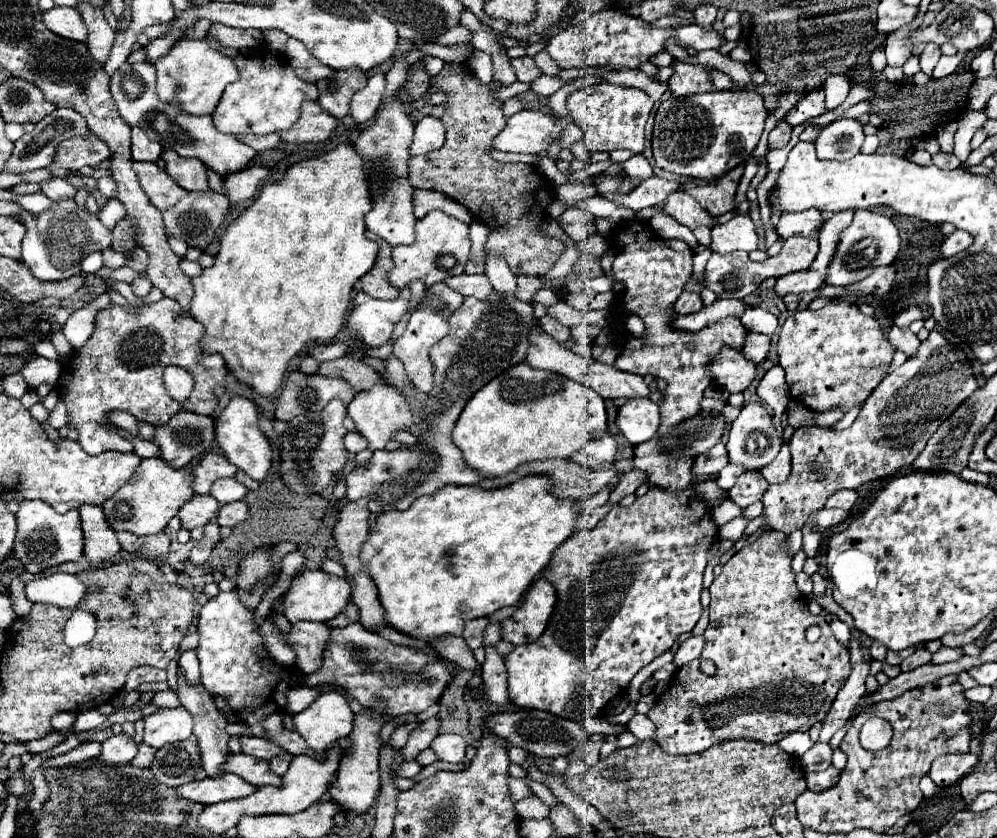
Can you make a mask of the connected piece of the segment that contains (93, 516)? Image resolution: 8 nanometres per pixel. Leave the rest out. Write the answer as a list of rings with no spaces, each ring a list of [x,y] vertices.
[[[85,504],[79,508],[81,524],[83,524],[83,536],[85,536],[85,556],[91,562],[91,566],[105,564],[115,558],[115,554],[121,550],[113,528],[109,526],[103,508]]]

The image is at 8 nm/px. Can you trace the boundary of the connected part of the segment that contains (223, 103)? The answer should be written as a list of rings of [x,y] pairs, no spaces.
[[[267,52],[255,58],[255,64],[237,64],[239,80],[235,86],[227,86],[211,118],[223,134],[269,134],[287,130],[299,120],[299,108],[303,100],[315,100],[319,96],[315,84],[297,78],[293,66],[285,66],[281,58]]]

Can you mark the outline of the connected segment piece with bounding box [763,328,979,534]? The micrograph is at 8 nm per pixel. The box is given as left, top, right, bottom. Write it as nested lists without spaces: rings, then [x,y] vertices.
[[[931,330],[929,338],[921,342],[915,358],[909,358],[901,368],[891,372],[875,390],[873,394],[865,400],[857,420],[847,428],[847,430],[833,430],[825,426],[801,426],[793,432],[789,448],[791,448],[791,474],[785,482],[781,484],[771,484],[765,494],[763,494],[763,504],[765,504],[765,524],[771,526],[773,530],[781,530],[785,534],[799,530],[809,514],[813,510],[821,510],[825,504],[825,498],[829,494],[849,488],[857,490],[861,484],[877,480],[877,478],[887,478],[895,474],[901,468],[907,468],[913,464],[917,454],[925,448],[929,436],[937,430],[941,424],[941,418],[947,418],[965,398],[969,398],[971,392],[979,388],[971,364],[969,364],[969,354],[965,354],[961,348],[951,344],[941,330]]]

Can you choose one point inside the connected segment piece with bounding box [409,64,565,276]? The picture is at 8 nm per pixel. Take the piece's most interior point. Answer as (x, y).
(511, 198)

